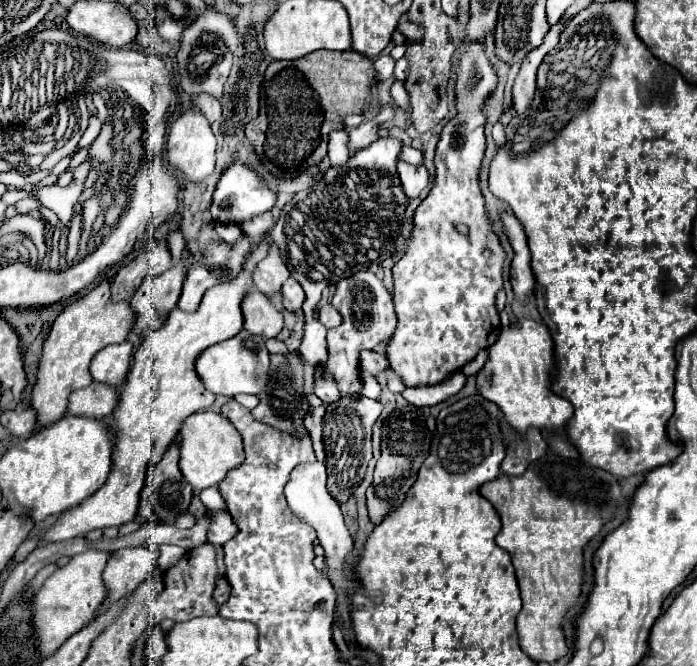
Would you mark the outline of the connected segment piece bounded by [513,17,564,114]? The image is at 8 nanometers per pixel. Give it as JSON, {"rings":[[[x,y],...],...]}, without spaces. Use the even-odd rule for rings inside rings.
{"rings":[[[562,17],[559,22],[550,27],[545,40],[543,40],[543,44],[539,48],[531,50],[523,58],[519,76],[515,78],[515,84],[513,84],[513,104],[515,104],[515,110],[519,114],[523,114],[531,106],[531,102],[533,102],[533,94],[537,90],[537,70],[539,70],[539,64],[543,62],[543,58],[547,56],[547,52],[559,42],[563,24]]]}

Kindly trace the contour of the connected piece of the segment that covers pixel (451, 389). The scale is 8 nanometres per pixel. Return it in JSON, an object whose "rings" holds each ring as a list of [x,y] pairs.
{"rings":[[[459,370],[455,376],[449,376],[441,384],[433,386],[419,386],[419,388],[407,388],[403,392],[403,398],[415,406],[435,406],[451,396],[455,396],[465,386],[465,374]]]}

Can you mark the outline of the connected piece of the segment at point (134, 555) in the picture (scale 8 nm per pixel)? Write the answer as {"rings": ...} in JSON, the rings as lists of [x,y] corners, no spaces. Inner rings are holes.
{"rings":[[[155,546],[121,548],[119,552],[113,552],[103,572],[103,580],[107,588],[111,588],[111,600],[103,604],[103,612],[109,608],[113,600],[119,600],[119,596],[125,596],[127,592],[135,592],[137,586],[155,568],[157,558],[159,558],[159,550]]]}

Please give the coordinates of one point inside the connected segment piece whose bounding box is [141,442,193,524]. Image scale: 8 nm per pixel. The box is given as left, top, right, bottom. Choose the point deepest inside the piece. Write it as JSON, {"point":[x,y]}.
{"point":[166,492]}

